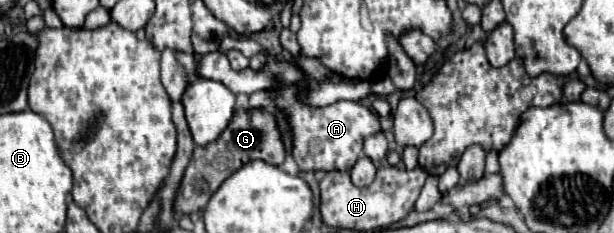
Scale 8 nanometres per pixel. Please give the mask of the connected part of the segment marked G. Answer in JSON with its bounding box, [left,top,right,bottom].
[174,109,286,215]

